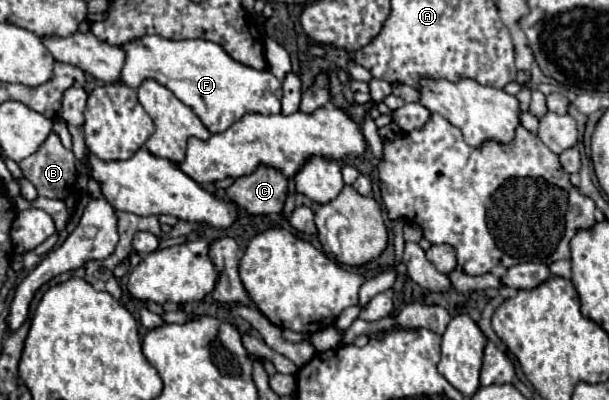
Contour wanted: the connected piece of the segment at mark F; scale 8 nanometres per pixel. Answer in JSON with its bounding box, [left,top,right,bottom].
[119,35,281,133]

